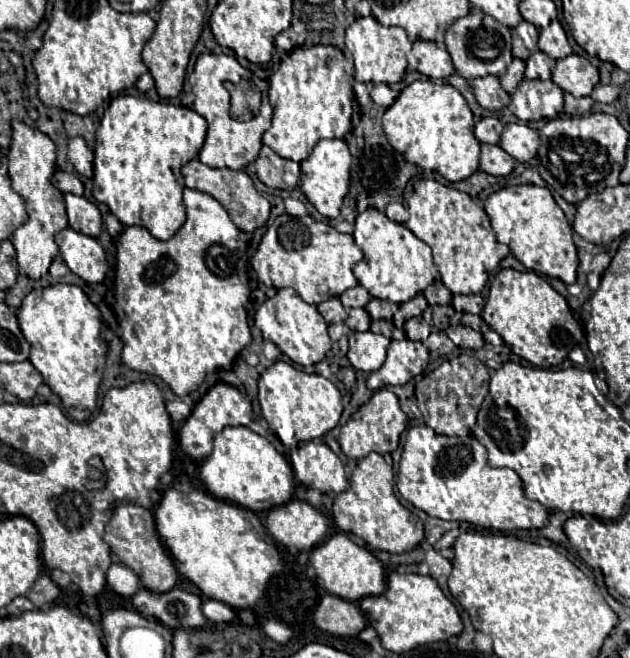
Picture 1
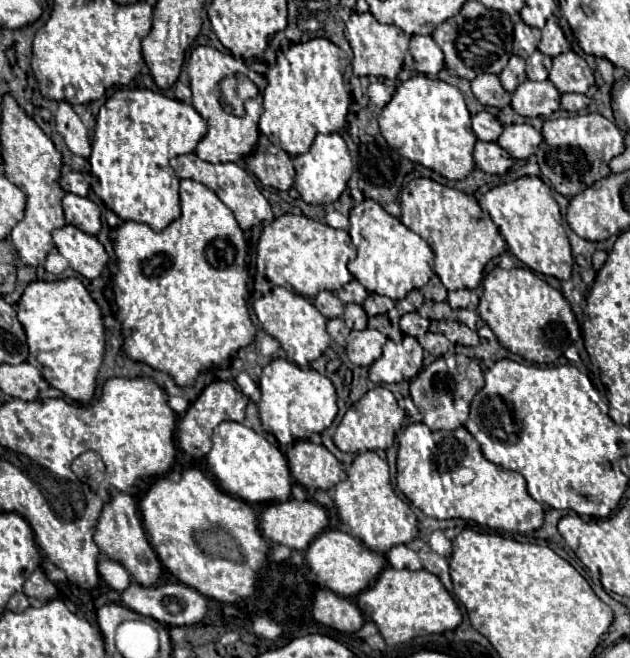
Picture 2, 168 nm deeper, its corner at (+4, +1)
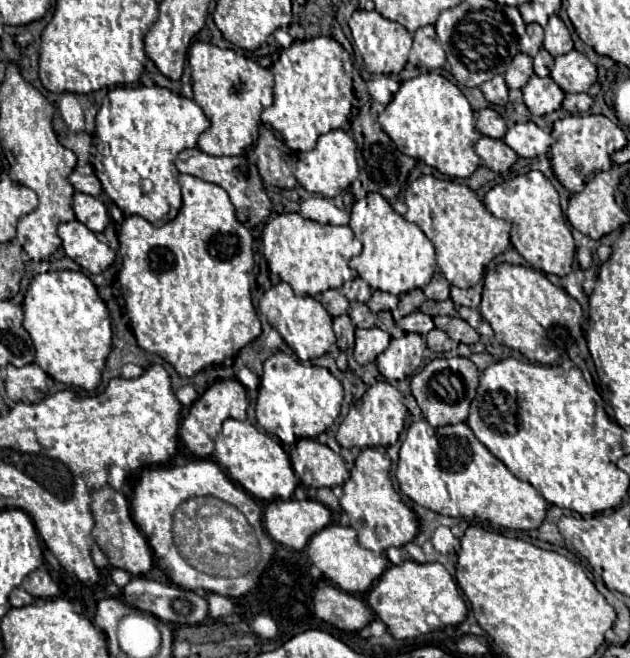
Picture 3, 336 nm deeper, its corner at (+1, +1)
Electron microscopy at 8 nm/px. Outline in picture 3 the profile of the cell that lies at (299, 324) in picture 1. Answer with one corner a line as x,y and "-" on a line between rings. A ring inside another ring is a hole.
286,282
272,286
262,296
258,310
280,332
284,342
296,352
296,356
302,362
324,356
328,352
328,348
336,342
336,336
334,336
334,330
332,330
332,316
326,312
326,308
312,296
296,296
292,286
286,284

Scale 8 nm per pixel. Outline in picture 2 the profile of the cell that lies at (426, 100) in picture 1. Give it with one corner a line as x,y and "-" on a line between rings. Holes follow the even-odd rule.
413,76
397,86
391,102
377,116
383,138
403,158
417,162
447,180
463,180
475,168
473,146
477,142
471,130
471,116
463,94
437,78

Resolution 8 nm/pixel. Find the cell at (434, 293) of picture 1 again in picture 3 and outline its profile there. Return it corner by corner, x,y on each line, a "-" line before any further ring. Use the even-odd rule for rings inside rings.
436,272
432,276
432,282
428,286
424,286
422,290
424,290
426,298
430,298
430,300
446,300
446,298
450,298
450,284
440,272

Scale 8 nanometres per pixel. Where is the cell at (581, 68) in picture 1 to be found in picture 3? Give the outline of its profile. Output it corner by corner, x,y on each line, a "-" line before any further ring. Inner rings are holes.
572,50
556,58
550,76
564,92
588,92
596,82
596,66
584,54

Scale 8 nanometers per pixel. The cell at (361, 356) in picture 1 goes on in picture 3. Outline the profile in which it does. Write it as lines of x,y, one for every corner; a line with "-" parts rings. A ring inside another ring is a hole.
380,328
370,330
356,330
356,346
354,346
354,358
358,364
374,362
380,352
388,348
390,334

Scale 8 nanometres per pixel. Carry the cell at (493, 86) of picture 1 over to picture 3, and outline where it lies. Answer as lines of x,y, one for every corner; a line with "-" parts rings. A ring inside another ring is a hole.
494,76
492,80
484,82
480,86
480,90
484,92
484,96
486,96
488,102
492,102
496,106
508,104
508,86
506,86
506,82
504,82
502,76

